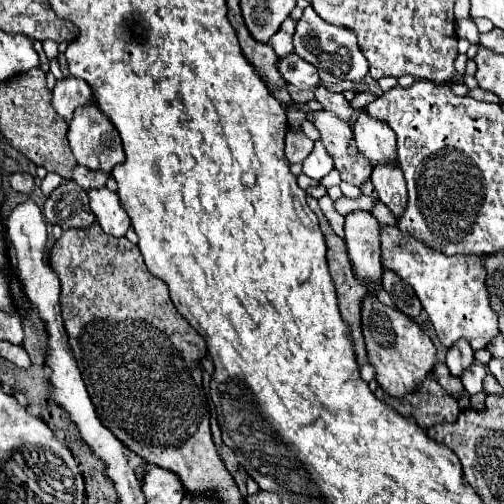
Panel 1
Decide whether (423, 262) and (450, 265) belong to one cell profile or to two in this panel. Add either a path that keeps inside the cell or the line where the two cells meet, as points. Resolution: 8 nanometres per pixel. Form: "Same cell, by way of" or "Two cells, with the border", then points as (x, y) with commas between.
Same cell, by way of (436, 258)

